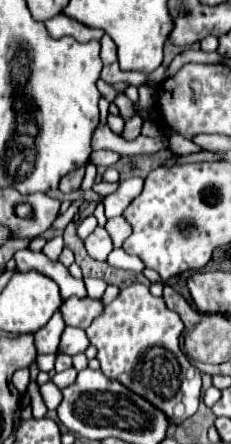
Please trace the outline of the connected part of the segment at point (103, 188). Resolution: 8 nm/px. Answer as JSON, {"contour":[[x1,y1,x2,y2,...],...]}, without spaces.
{"contour":[[100,180,100,182,96,182,94,186,92,186,92,190,96,192,96,194,100,194,102,198,106,198,106,196,110,196,112,192,116,192,116,188,118,188,118,182,106,182,106,180]]}

